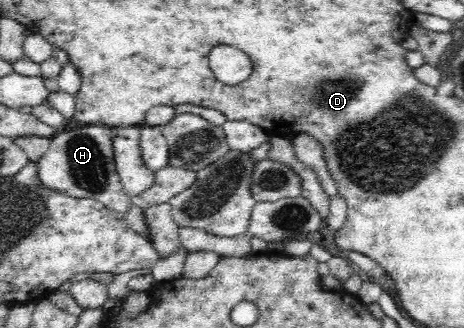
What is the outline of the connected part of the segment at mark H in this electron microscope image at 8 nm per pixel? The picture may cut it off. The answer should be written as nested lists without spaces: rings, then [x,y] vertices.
[[[91,124],[51,137],[49,150],[38,160],[37,168],[40,181],[55,192],[97,200],[121,214],[133,206],[132,196],[125,194],[116,169],[110,127]]]

